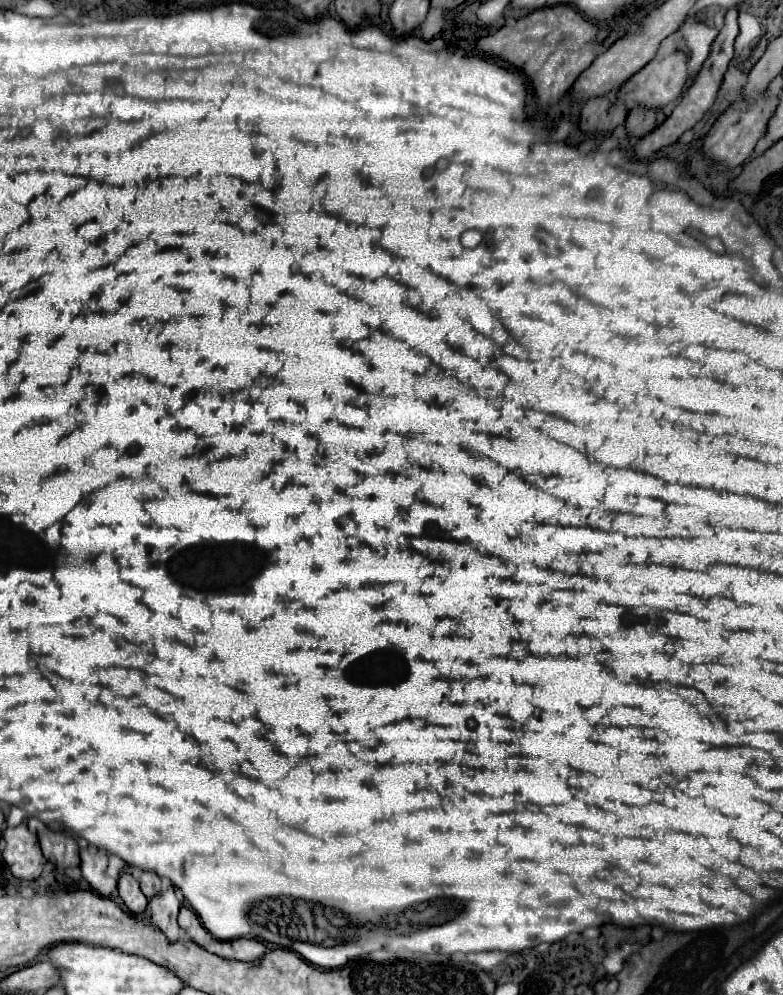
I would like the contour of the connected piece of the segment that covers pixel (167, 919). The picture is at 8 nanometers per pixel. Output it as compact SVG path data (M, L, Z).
M168 886L150 900L150 918L168 936L168 940L180 938L180 926L176 922L178 908L180 908L180 900L176 898L172 886Z

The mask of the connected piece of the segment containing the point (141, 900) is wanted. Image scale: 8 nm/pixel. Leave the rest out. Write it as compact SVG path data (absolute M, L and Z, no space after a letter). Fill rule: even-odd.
M122 872L118 878L118 892L120 898L124 900L124 904L128 906L130 912L134 914L144 914L146 906L148 906L148 898L142 894L136 878L128 872Z

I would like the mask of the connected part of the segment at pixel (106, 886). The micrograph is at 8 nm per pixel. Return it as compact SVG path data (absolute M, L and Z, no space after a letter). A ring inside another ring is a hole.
M80 850L80 868L82 876L90 882L92 890L110 896L116 890L116 880L112 880L106 872L108 866L108 852L106 850Z

